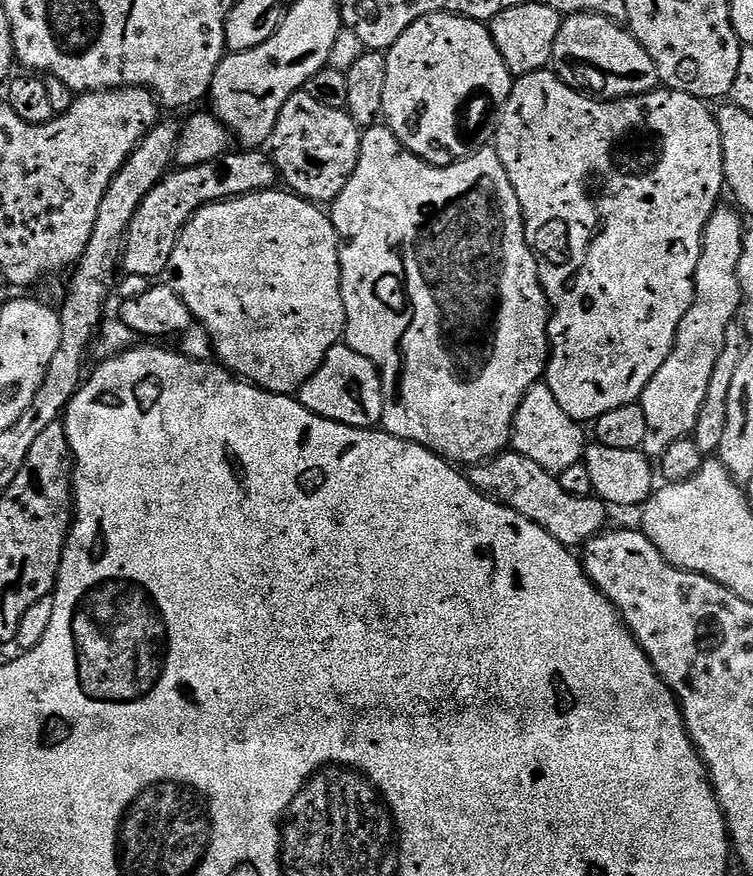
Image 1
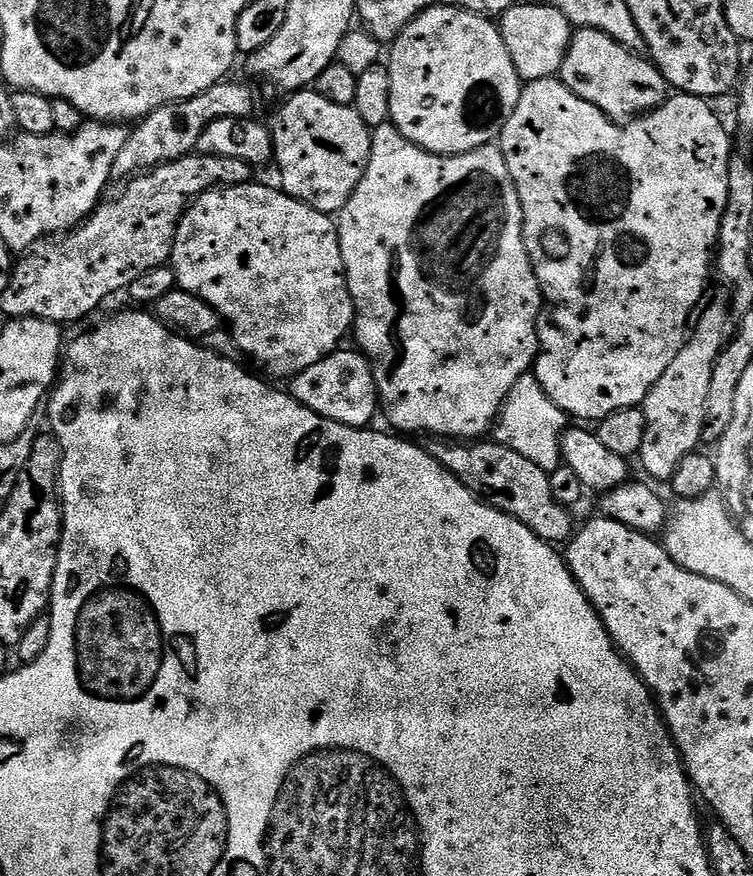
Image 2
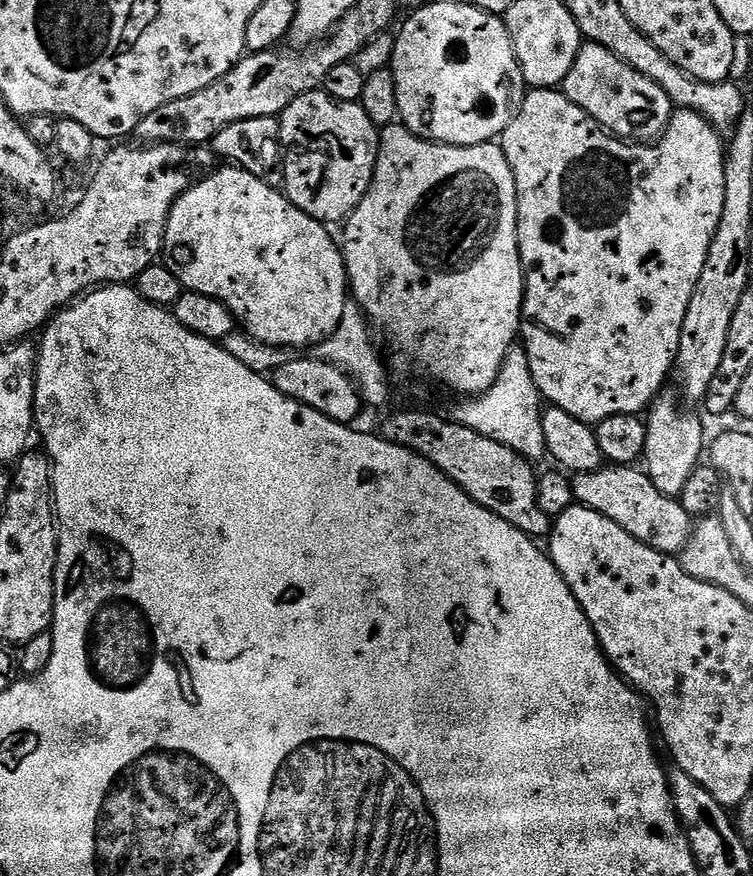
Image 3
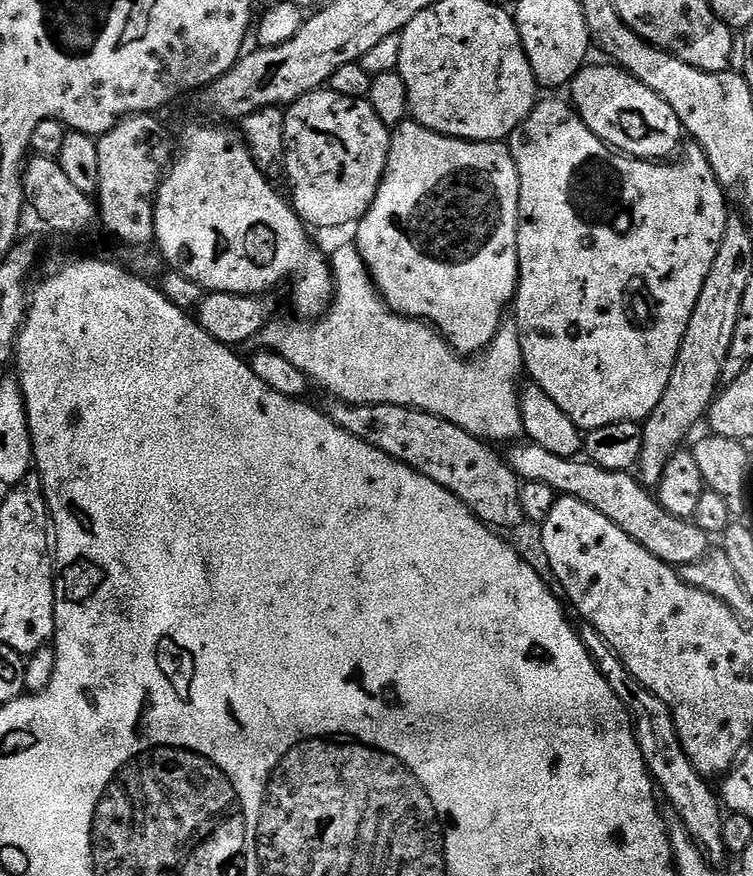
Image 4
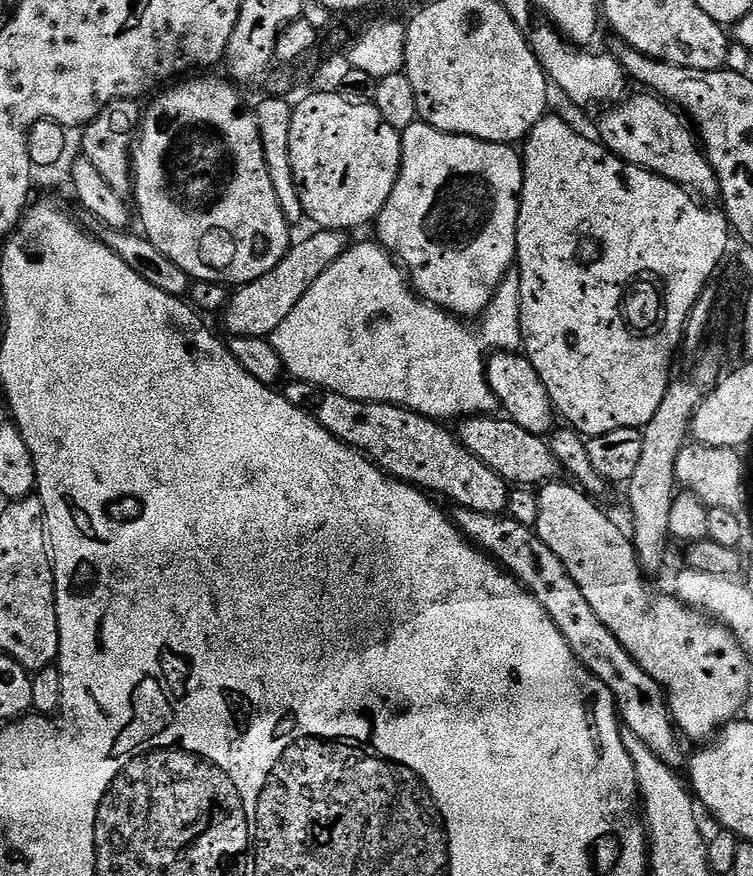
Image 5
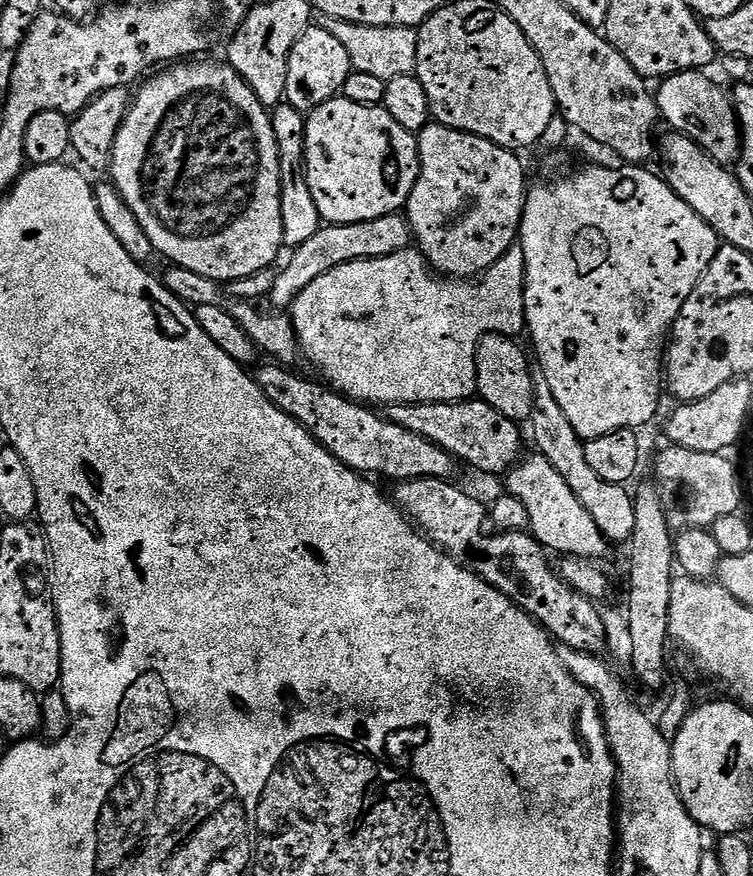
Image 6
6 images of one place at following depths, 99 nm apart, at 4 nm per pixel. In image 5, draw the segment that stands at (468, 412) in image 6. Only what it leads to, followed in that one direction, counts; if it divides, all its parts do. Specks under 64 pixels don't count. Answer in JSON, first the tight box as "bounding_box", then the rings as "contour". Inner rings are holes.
{"bounding_box":[458,415,562,486],"contour":[[[503,415],[463,417],[458,424],[458,435],[462,446],[466,446],[474,458],[482,458],[482,462],[510,486],[543,486],[561,475],[562,469],[558,458],[554,458],[551,443],[545,437],[530,434],[530,430],[522,430],[522,426]]]}

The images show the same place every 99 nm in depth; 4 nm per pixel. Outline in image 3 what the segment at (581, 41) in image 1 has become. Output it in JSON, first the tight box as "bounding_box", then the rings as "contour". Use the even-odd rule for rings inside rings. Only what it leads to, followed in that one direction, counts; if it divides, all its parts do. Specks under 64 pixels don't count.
{"bounding_box":[562,43,674,142],"contour":[[[581,43],[578,58],[566,74],[562,91],[574,106],[582,106],[590,118],[594,118],[605,132],[629,142],[655,142],[664,135],[670,122],[674,105],[671,98],[658,86],[650,82],[646,74],[638,74],[622,58],[618,58],[606,46]]]}

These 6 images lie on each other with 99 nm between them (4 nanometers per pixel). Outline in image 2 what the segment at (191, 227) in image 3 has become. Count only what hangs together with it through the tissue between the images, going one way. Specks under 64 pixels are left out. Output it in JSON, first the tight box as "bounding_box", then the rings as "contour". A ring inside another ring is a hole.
{"bounding_box":[170,182,356,378],"contour":[[[249,182],[233,188],[214,188],[211,192],[204,192],[196,200],[191,201],[188,211],[180,219],[180,225],[174,238],[170,267],[176,276],[176,283],[182,289],[195,296],[201,296],[218,315],[231,332],[237,349],[244,352],[256,364],[261,364],[267,375],[288,376],[294,378],[302,370],[314,366],[314,362],[322,362],[330,353],[341,347],[340,339],[351,333],[354,328],[356,311],[352,305],[352,295],[348,292],[348,279],[344,277],[344,263],[342,262],[342,246],[340,235],[336,229],[337,221],[329,213],[314,210],[310,205],[296,200],[279,187],[267,188],[264,184]]]}

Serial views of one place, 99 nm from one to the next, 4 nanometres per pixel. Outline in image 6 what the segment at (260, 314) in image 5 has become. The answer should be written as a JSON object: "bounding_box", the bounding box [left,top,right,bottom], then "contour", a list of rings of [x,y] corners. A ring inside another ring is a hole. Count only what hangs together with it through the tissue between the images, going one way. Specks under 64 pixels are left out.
{"bounding_box":[270,212,413,310],"contour":[[[391,212],[382,218],[370,218],[370,222],[354,222],[353,224],[329,224],[322,226],[314,238],[302,242],[302,246],[291,249],[288,265],[277,271],[270,297],[271,307],[276,310],[291,309],[292,304],[314,282],[314,278],[322,278],[330,270],[355,260],[373,260],[394,254],[398,250],[409,247],[413,243],[412,228],[403,215]]]}

